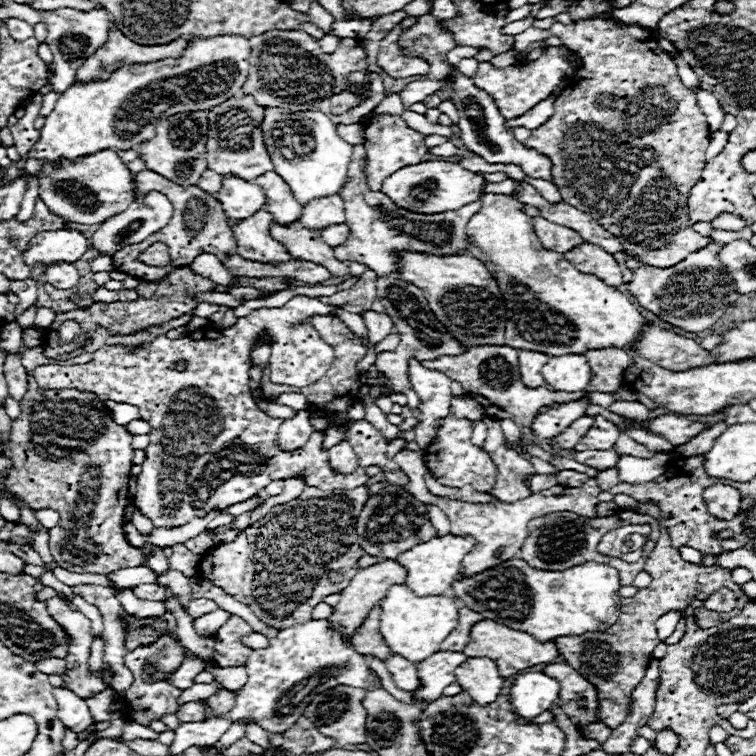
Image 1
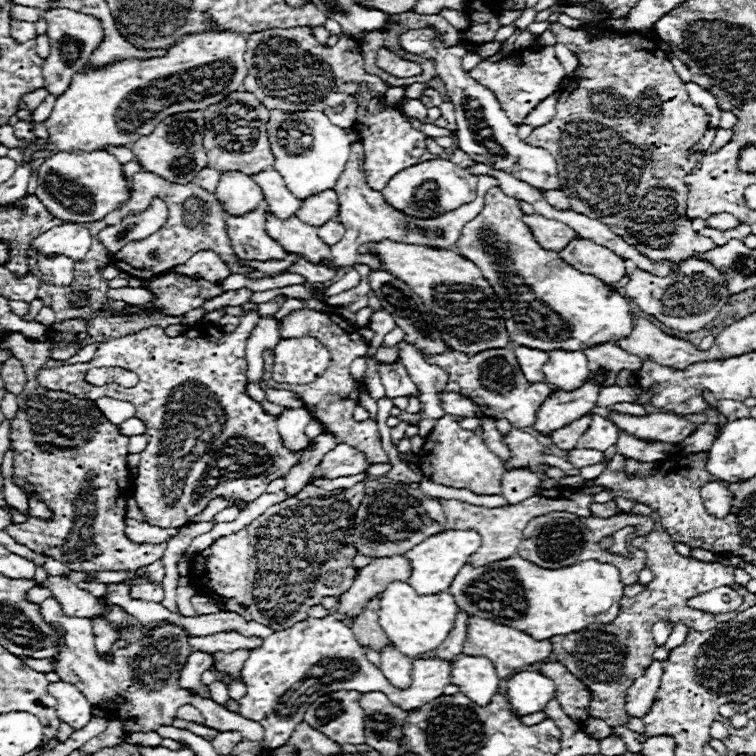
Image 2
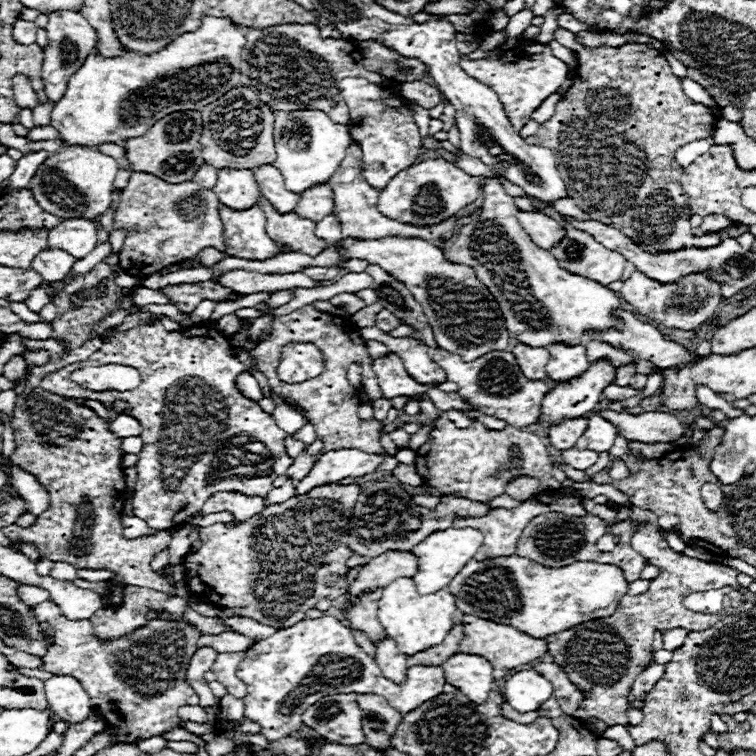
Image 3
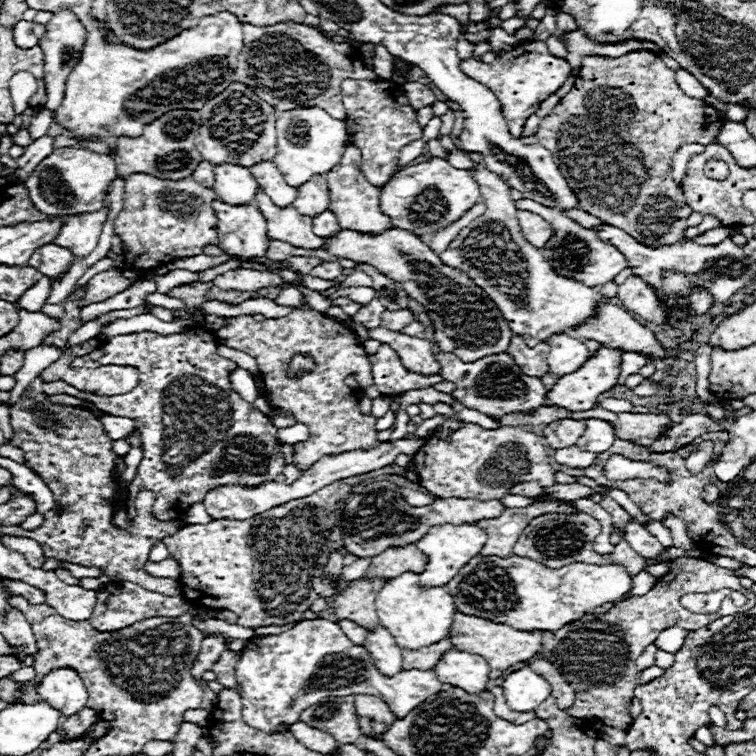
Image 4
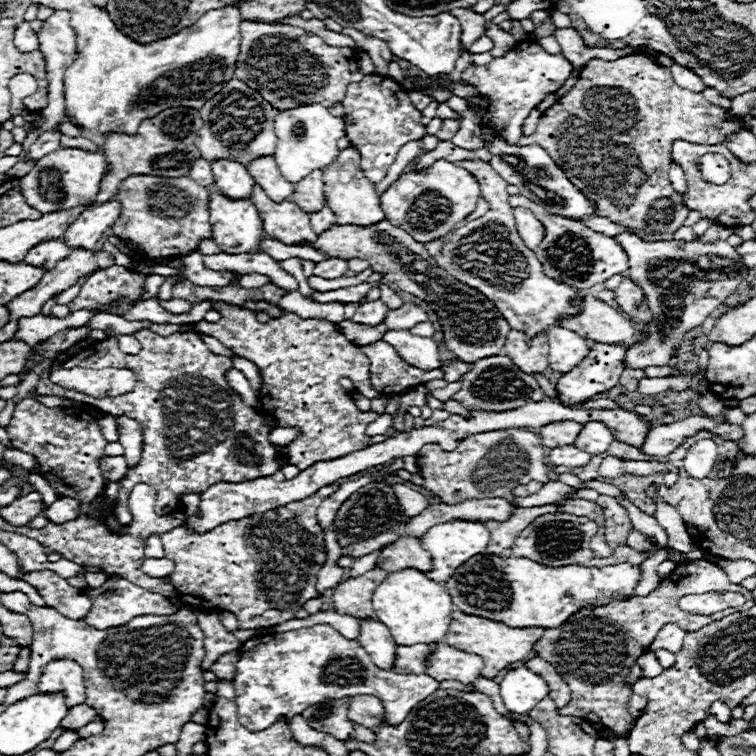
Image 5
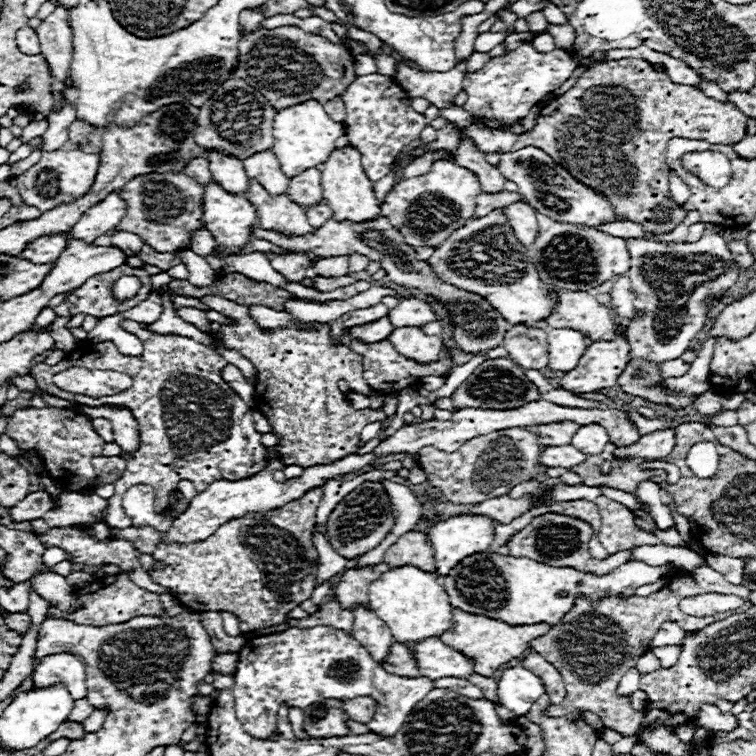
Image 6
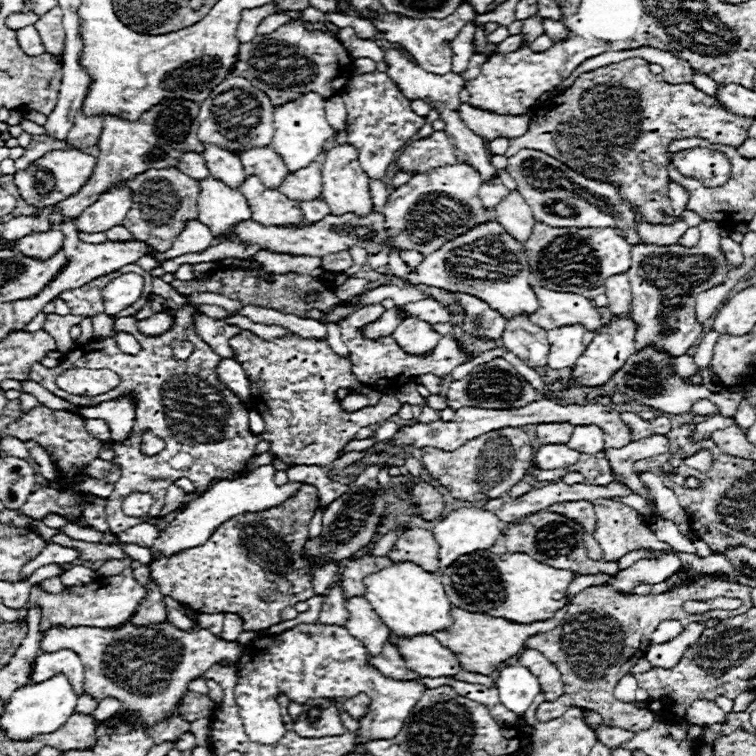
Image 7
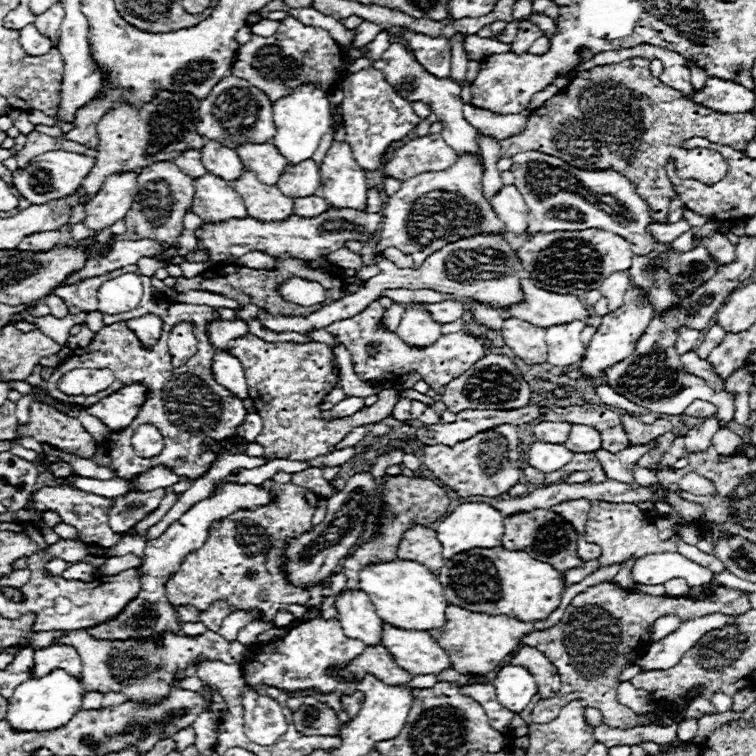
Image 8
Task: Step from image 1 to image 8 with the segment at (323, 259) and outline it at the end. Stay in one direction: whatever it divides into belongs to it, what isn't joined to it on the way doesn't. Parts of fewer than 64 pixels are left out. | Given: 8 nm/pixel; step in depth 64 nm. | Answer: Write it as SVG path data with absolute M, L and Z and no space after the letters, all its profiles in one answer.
M244 172L244 176L230 182L230 186L234 186L234 190L244 198L250 218L278 222L294 214L294 200L284 196L276 186L262 184L252 172Z

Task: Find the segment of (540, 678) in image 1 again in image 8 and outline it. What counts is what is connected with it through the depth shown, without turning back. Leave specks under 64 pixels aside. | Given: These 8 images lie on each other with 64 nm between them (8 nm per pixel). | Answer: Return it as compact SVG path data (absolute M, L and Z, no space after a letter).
M504 666L494 680L498 702L510 712L520 714L532 696L538 692L534 676L522 666Z

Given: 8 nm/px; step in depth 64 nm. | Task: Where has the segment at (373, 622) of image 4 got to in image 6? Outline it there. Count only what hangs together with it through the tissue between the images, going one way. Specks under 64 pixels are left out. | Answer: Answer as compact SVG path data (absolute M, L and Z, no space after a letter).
M382 562L376 566L368 566L364 570L356 570L356 568L346 570L340 576L336 588L332 590L340 602L340 608L352 610L356 604L370 608L368 606L368 586L370 582L374 582L374 578L380 578L386 572L386 568L388 566Z

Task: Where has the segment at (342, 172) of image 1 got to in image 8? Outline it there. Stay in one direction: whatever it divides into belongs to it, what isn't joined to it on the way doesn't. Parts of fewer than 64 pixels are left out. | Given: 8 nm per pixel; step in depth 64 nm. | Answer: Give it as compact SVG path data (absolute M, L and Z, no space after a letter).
M306 84L294 90L292 94L280 98L272 106L274 106L274 124L276 124L276 134L272 142L274 146L278 146L278 152L290 164L298 164L298 162L304 162L306 158L312 158L322 136L330 132L330 108L328 108L326 92Z

